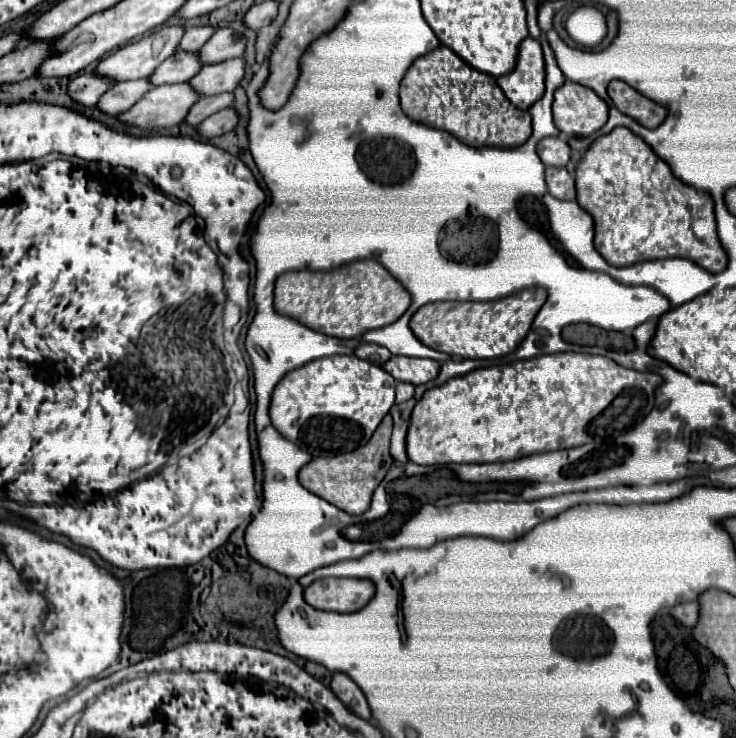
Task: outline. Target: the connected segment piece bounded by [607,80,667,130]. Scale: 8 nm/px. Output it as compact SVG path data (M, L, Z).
M613 80L609 84L607 94L619 112L635 118L645 128L651 128L651 130L657 128L667 116L665 106L645 98L643 94L639 94L637 90L633 90L631 86L627 86L621 80Z

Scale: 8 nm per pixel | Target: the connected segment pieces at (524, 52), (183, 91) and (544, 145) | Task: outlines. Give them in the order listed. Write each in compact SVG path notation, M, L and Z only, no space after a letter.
M525 38L519 46L517 66L513 72L497 78L505 96L521 110L529 110L545 92L545 62L541 44L535 38Z
M167 84L151 88L137 104L117 116L127 126L141 128L145 132L163 130L179 124L189 108L195 104L197 92L189 84Z
M551 136L537 144L537 154L545 166L565 166L569 162L571 148L561 136Z

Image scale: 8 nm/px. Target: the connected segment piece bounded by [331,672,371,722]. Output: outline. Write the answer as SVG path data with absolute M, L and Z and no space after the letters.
M333 674L333 680L331 680L331 690L333 694L353 712L357 714L359 718L363 720L371 720L371 710L369 710L369 704L363 696L363 692L359 690L359 686L345 674Z

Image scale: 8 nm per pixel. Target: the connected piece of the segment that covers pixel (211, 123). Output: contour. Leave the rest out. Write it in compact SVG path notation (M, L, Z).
M225 108L225 110L215 112L207 120L203 120L197 126L197 132L203 138L213 138L213 136L221 136L221 134L231 132L235 126L237 126L237 114L235 114L235 110L233 108Z

